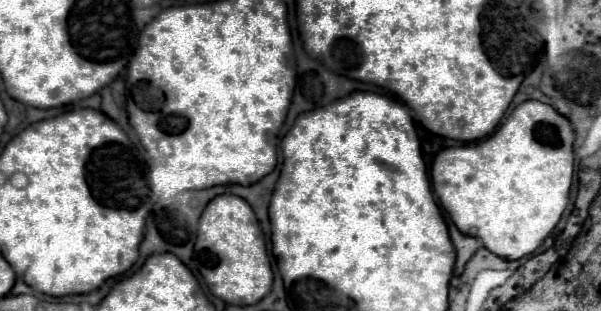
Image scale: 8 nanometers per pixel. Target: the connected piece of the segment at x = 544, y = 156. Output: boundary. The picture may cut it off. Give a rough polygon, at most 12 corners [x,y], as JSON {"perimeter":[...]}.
{"perimeter":[[524,101],[490,137],[448,147],[434,193],[502,259],[566,209],[574,129]]}

